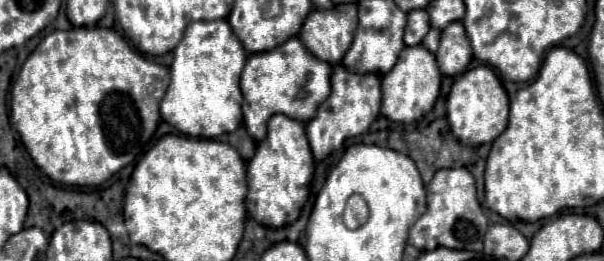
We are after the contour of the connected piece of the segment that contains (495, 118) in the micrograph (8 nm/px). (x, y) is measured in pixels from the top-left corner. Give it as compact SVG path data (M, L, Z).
M474 67L460 75L452 85L446 107L452 133L470 147L492 143L508 125L508 93L490 67Z

